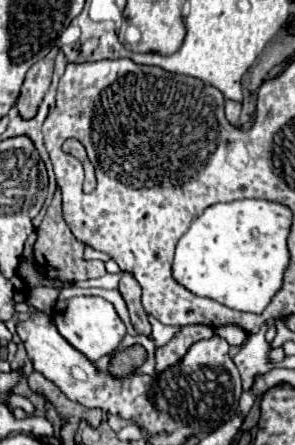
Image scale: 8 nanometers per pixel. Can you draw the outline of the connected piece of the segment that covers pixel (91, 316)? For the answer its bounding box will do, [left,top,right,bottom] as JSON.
[52,296,126,362]

